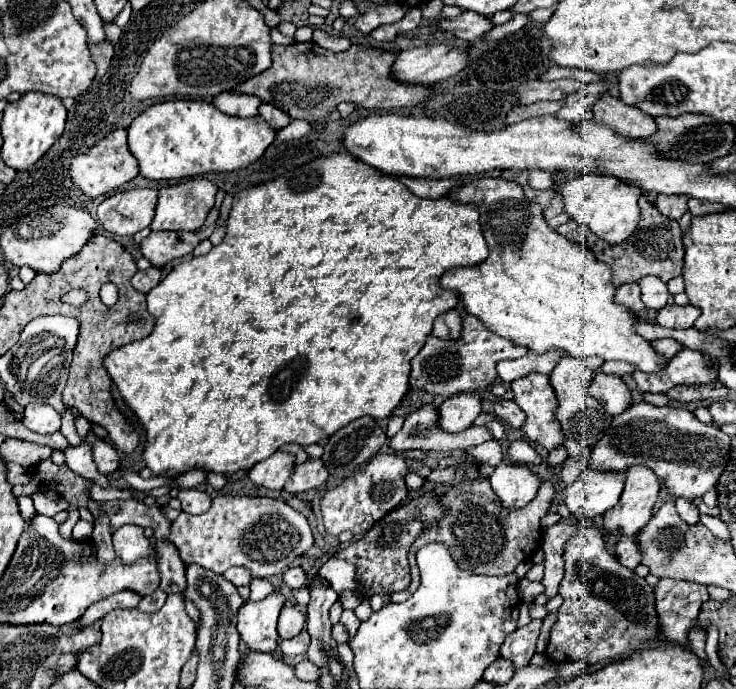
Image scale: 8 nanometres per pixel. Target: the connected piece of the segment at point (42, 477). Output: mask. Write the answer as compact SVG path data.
M41 460L29 484L13 486L13 494L21 498L21 496L35 496L37 492L53 490L71 506L87 508L87 504L91 502L91 494L89 494L91 486L93 486L93 480L77 476L67 466L57 466L51 460Z

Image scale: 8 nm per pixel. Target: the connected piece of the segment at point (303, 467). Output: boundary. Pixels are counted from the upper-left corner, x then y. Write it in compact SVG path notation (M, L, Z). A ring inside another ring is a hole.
M307 460L305 464L297 464L293 476L287 480L285 490L287 492L305 492L323 486L327 480L327 468L321 460Z

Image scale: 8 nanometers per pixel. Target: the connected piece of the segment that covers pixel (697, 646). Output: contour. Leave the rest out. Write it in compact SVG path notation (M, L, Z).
M693 628L689 634L689 647L690 649L695 652L695 654L700 659L707 659L707 655L705 653L705 645L707 639L707 631L702 628Z

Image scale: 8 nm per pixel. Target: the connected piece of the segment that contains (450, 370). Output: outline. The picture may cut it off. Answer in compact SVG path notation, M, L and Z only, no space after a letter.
M467 314L463 318L463 328L459 340L439 340L433 334L427 336L425 346L419 354L411 360L411 374L409 384L415 390L425 390L435 396L455 396L465 392L479 392L485 390L497 378L497 362L499 360L515 360L525 356L529 350L505 340L485 328L477 318Z

